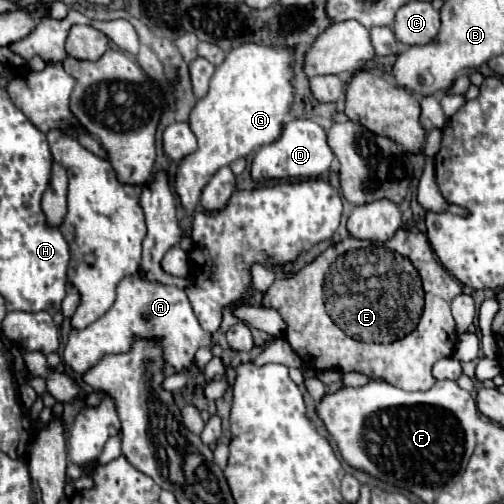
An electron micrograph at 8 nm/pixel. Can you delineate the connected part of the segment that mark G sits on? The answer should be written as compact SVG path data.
M244 44L240 48L234 48L226 56L222 66L216 68L208 94L196 102L188 120L192 132L196 134L198 148L178 164L174 176L174 192L184 212L184 218L180 220L184 236L192 234L192 212L196 210L200 192L208 184L208 180L236 158L244 158L254 152L254 148L278 140L284 116L288 114L294 98L294 90L290 84L290 66L292 52L286 48L274 50L260 44Z

